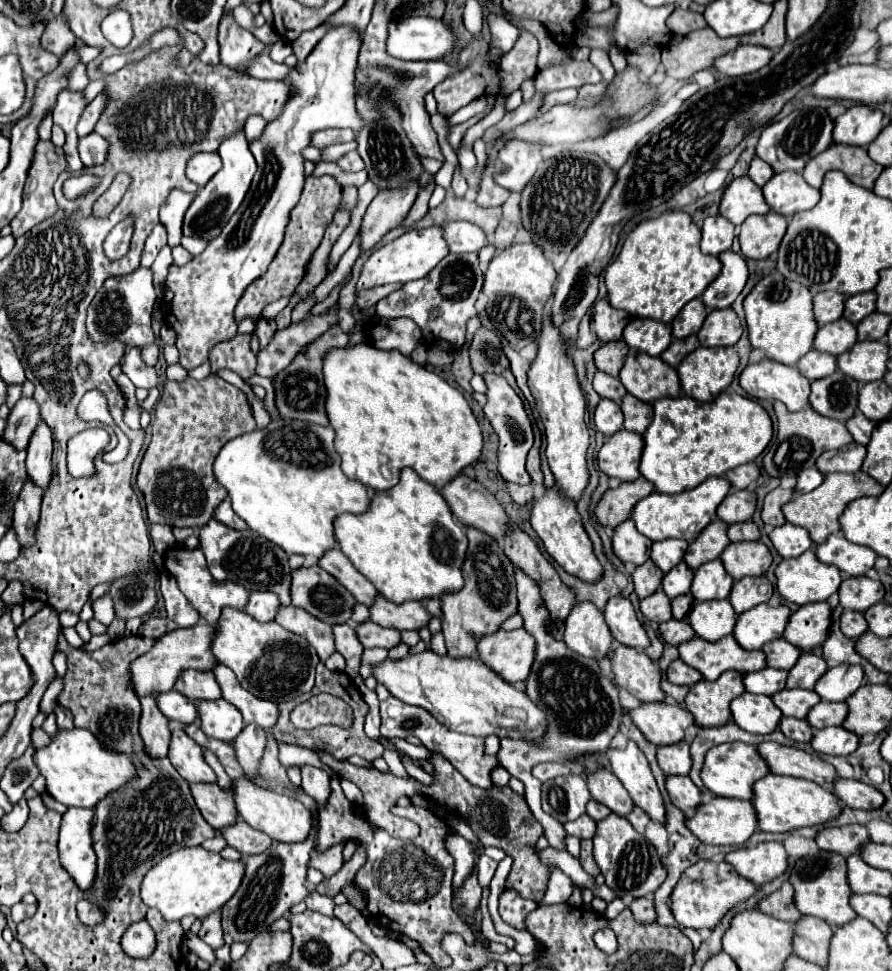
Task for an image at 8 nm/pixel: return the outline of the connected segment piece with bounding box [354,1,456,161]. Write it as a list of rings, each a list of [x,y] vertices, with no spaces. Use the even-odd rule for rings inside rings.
[[[384,1],[374,5],[372,21],[368,23],[364,43],[362,43],[362,49],[358,56],[358,69],[355,71],[354,81],[356,94],[360,93],[362,89],[376,87],[376,83],[384,83],[384,89],[391,91],[388,97],[398,105],[398,109],[402,113],[402,127],[416,149],[416,153],[422,157],[432,157],[432,159],[444,161],[437,134],[434,133],[431,125],[430,115],[424,109],[424,95],[428,91],[432,91],[440,81],[444,81],[448,77],[448,73],[452,73],[456,69],[456,65],[446,65],[441,60],[400,61],[400,59],[390,57],[386,53],[386,29],[388,29],[388,23],[392,17],[394,15],[384,13]]]

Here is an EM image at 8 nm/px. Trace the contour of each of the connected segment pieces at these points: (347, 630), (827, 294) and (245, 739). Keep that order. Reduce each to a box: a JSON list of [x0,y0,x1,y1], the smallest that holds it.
[[334,623,362,677],[814,291,846,325],[234,725,266,775]]

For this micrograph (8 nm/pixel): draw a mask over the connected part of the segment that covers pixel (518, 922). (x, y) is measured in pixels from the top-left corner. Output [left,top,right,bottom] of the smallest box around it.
[506,891,536,931]

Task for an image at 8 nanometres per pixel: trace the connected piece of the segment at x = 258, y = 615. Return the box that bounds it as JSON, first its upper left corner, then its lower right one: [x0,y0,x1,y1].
[246,591,280,621]

